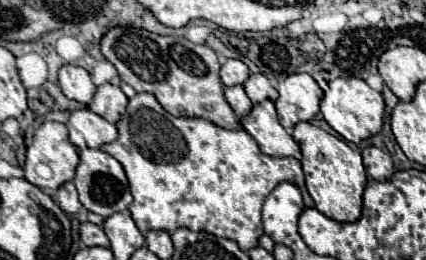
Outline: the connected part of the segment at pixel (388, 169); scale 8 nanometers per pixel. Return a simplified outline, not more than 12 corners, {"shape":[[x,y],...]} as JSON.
{"shape":[[375,146],[363,148],[367,176],[389,180],[391,156]]}

